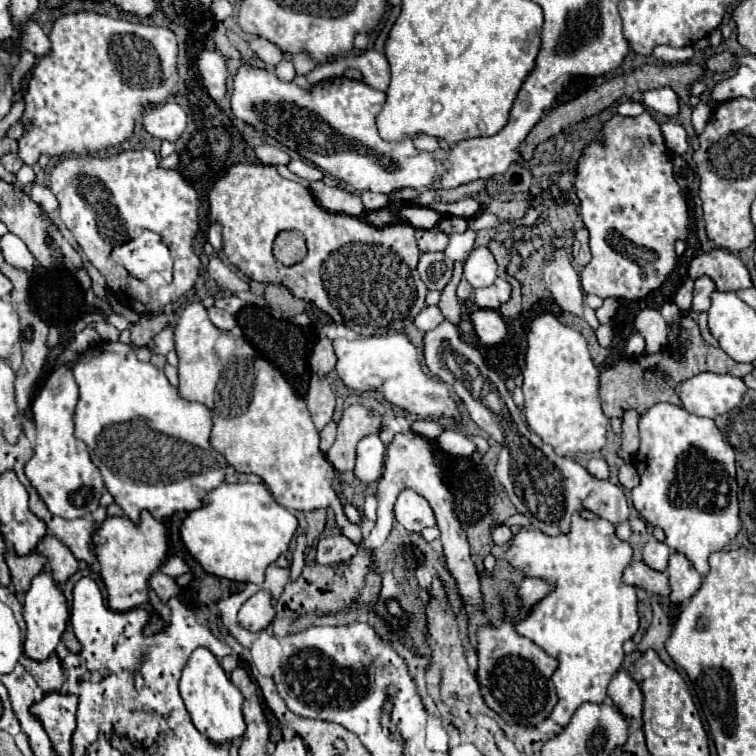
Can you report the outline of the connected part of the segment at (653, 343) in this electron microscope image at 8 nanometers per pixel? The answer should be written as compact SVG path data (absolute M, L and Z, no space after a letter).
M654 308L636 312L634 332L638 332L646 342L644 354L658 354L658 350L664 350L668 344L668 324Z

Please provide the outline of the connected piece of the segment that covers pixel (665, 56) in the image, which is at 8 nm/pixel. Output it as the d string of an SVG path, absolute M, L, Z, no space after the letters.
M658 46L654 48L654 56L660 62L686 62L694 54L694 48L682 46L682 48L672 48L672 46Z

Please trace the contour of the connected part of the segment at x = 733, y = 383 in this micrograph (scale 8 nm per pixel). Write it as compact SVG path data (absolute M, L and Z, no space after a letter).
M702 372L678 384L680 406L706 418L716 418L734 408L744 392L746 384L730 374Z

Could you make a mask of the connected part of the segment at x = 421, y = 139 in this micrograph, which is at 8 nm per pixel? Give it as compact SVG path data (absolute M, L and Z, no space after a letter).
M416 136L414 138L414 146L418 146L418 150L440 150L438 140L432 136Z

